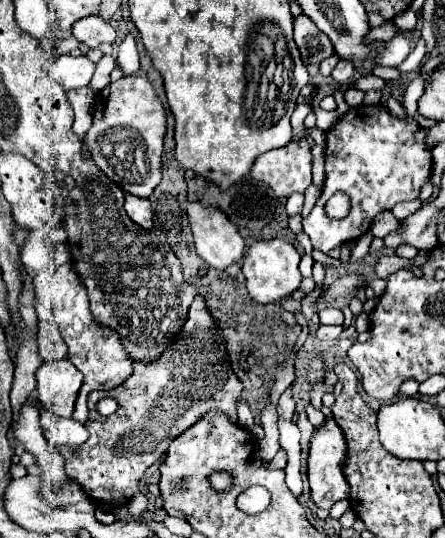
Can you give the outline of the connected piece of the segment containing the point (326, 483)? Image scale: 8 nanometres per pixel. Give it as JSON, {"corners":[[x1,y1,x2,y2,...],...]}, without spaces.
{"corners":[[327,419,325,427,319,429,313,439,311,439,311,447,309,447,309,485,311,485,311,499,319,509,331,509,333,503,349,499,349,485,347,485,347,477,343,473,343,463,347,459,347,445,345,445,345,437,343,431,339,429,339,425,333,419]]}

